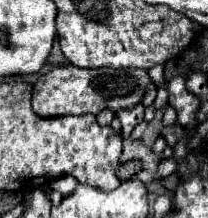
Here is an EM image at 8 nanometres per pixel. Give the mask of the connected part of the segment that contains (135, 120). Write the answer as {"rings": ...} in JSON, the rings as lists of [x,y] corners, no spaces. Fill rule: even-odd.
{"rings":[[[138,105],[130,111],[118,111],[118,119],[122,123],[122,137],[130,137],[132,129],[144,121],[144,105]]]}

